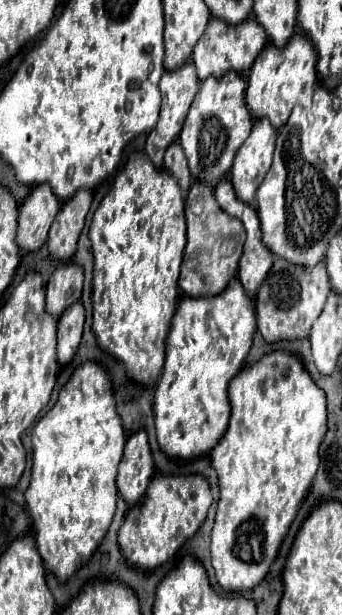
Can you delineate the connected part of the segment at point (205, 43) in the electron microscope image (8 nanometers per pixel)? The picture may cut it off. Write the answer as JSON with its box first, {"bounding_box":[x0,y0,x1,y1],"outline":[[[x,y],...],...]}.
{"bounding_box":[192,19,268,81],"outline":[[[210,19],[204,35],[198,39],[192,53],[198,81],[204,81],[208,77],[220,79],[226,71],[236,71],[242,75],[246,69],[252,67],[254,59],[264,49],[266,41],[268,41],[266,31],[260,27],[260,23],[256,23],[256,19],[246,19],[244,23],[238,23],[238,25],[220,23],[220,19]]]}

